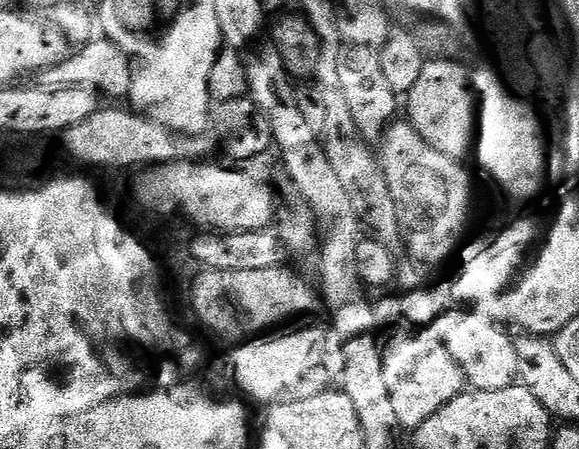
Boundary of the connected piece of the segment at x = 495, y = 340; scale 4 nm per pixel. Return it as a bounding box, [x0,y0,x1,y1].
[434,308,518,392]

